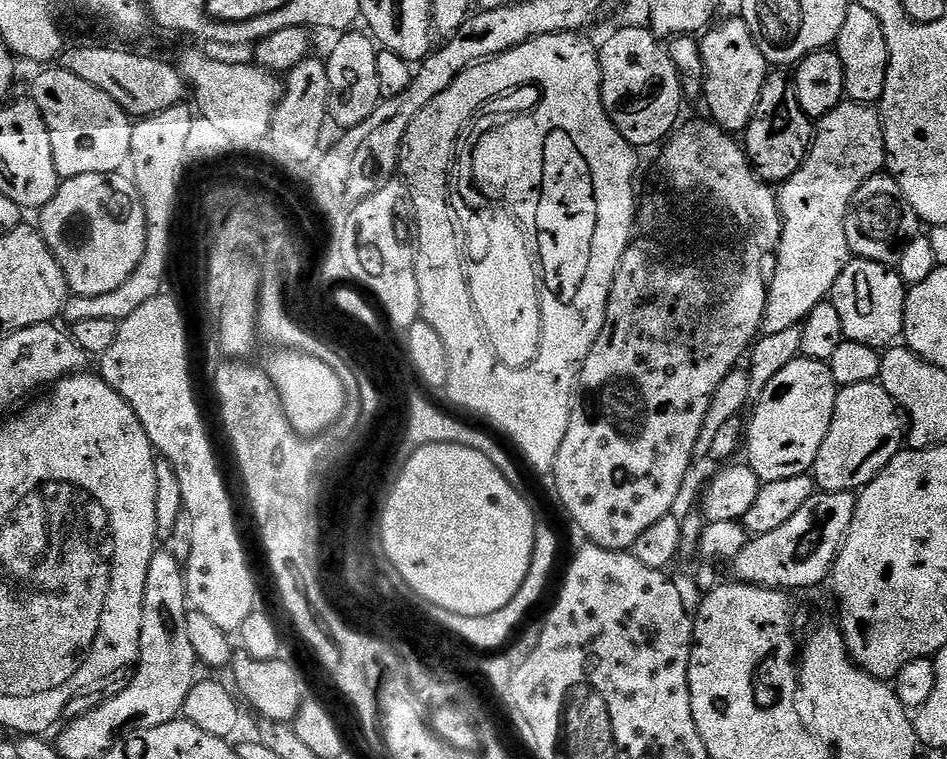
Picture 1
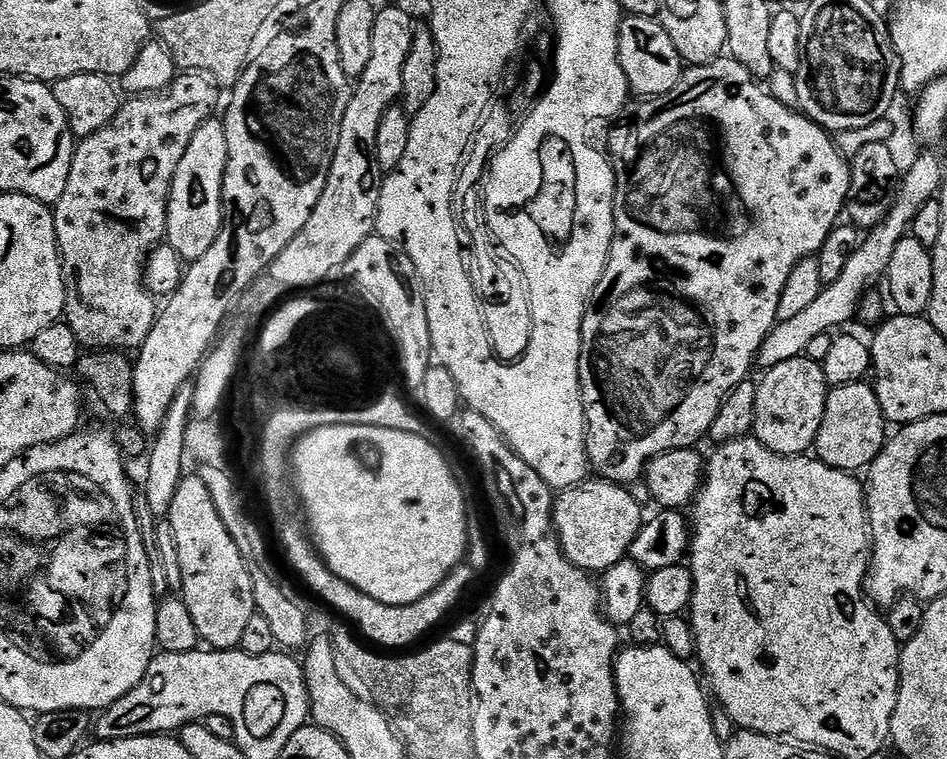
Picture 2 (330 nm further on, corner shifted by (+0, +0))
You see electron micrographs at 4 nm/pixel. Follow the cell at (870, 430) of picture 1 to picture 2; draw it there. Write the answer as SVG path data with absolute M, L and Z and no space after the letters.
M861 382L831 389L822 414L822 426L816 435L815 455L823 464L843 472L860 474L876 461L886 443L886 421L878 406L876 389L871 383Z

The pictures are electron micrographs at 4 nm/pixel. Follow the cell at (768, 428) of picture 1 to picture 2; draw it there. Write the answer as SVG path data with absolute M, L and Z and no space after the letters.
M803 355L767 369L763 375L764 381L756 384L755 439L761 440L769 450L777 452L780 456L805 455L815 445L816 435L822 426L822 414L826 410L826 398L830 391L823 367L817 361L809 360L807 355Z

